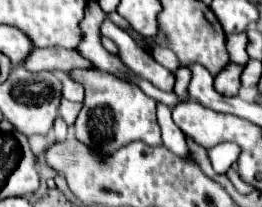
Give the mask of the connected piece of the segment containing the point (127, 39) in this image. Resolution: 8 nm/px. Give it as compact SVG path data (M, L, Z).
M110 19L104 21L104 25L100 27L100 33L108 39L112 39L118 49L120 49L120 61L132 69L132 73L136 73L138 77L150 81L152 85L156 85L162 91L170 91L174 87L174 75L164 69L160 63L156 63L146 51L142 51L134 39L122 31L120 27L116 27Z

